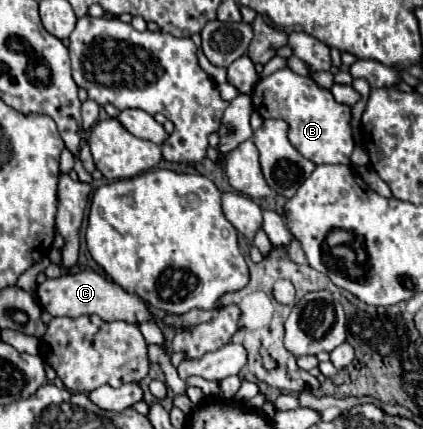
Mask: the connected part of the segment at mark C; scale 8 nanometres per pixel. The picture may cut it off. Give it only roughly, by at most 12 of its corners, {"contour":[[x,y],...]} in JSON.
{"contour":[[81,270],[45,278],[37,302],[51,316],[153,320],[113,280]]}

